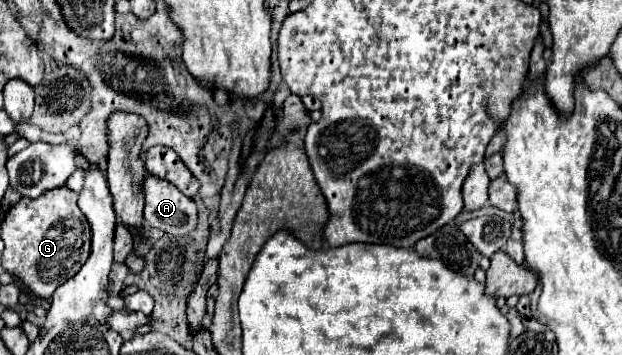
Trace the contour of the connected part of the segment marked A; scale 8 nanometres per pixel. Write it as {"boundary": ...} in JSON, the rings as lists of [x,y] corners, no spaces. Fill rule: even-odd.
{"boundary":[[[145,175],[145,225],[169,235],[189,235],[197,227],[197,205],[165,179]]]}

